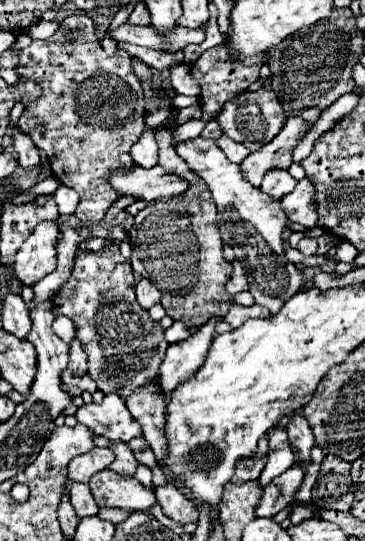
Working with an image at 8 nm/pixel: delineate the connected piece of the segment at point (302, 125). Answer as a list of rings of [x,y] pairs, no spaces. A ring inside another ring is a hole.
[[[289,117],[285,127],[279,131],[279,135],[263,145],[263,149],[251,153],[245,157],[245,161],[241,161],[241,171],[245,173],[245,179],[253,185],[259,187],[263,175],[269,169],[289,169],[291,161],[291,153],[295,149],[295,145],[301,141],[299,133],[311,129],[311,125],[307,125],[305,121],[301,121],[301,117]]]

